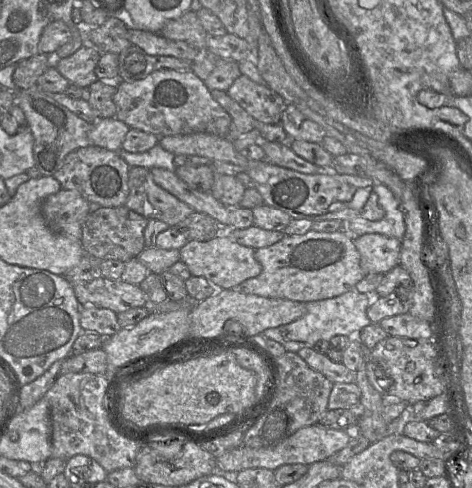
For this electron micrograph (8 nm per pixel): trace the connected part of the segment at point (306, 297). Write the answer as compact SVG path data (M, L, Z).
M311 229L303 235L285 235L273 245L254 249L254 255L262 265L262 271L258 276L247 279L233 288L238 292L307 303L332 298L352 290L364 277L360 254L354 241L342 229L335 232L319 232Z

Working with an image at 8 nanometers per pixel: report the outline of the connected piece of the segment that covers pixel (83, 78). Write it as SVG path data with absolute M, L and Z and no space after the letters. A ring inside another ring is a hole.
M84 44L72 55L55 59L55 68L70 84L89 87L97 80L95 67L102 53L89 44Z

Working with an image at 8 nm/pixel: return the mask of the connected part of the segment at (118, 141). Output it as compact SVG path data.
M115 117L98 119L91 124L88 140L90 145L119 152L129 129L128 125Z

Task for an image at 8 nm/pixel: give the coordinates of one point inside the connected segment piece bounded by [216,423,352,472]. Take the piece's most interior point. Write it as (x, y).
(310, 444)

